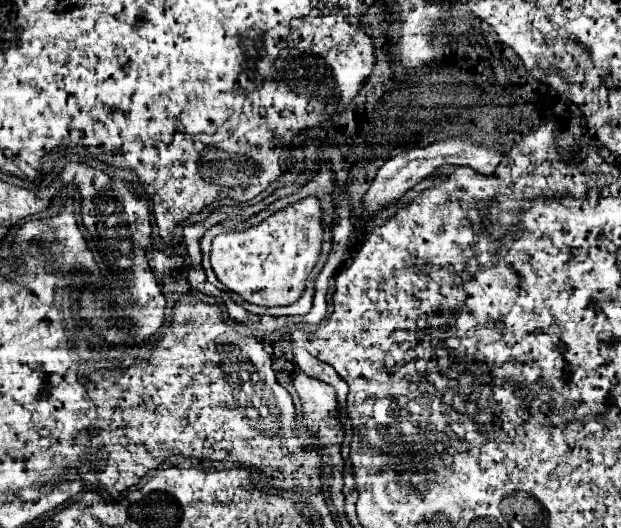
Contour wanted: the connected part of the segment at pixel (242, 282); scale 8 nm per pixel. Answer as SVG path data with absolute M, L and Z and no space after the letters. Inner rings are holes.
M308 196L274 212L256 226L218 234L212 240L210 264L216 278L246 302L262 306L286 306L304 294L308 278L320 258L322 236L322 200L320 196Z

